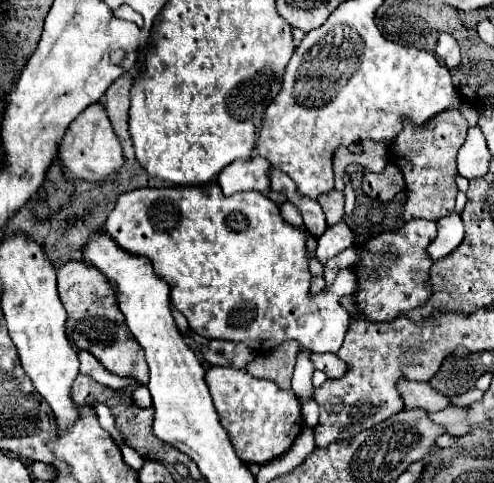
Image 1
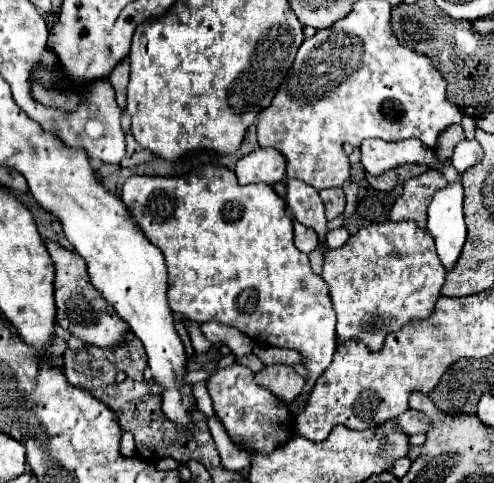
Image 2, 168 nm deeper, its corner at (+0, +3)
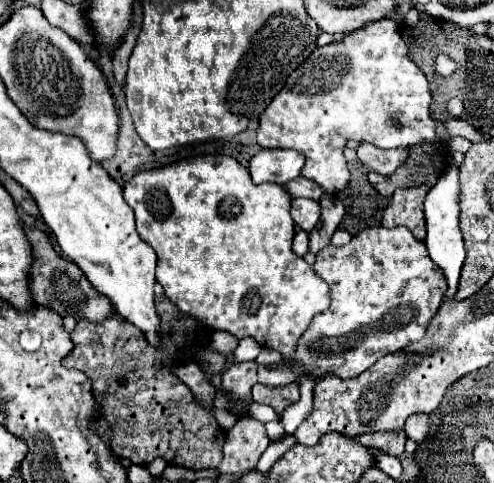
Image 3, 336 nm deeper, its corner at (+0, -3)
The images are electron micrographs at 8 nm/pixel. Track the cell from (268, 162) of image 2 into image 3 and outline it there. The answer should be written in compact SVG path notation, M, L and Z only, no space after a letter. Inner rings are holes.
M266 148L266 150L260 150L250 160L250 176L252 176L254 184L274 182L274 184L284 186L290 180L300 176L304 162L306 162L304 154L300 154L296 150Z

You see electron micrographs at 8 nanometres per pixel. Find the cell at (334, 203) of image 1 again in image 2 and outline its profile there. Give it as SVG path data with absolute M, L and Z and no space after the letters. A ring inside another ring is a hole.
M330 188L330 190L320 190L320 198L326 204L326 218L334 220L338 214L342 214L344 210L344 192L342 188Z

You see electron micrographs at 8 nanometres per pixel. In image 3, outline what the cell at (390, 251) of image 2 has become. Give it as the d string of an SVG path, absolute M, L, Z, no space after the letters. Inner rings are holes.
M404 226L366 228L342 248L326 246L316 254L316 262L312 268L332 288L332 304L326 312L316 314L306 332L298 338L296 356L292 362L284 358L280 364L258 368L260 384L280 388L290 382L300 382L300 378L304 376L314 378L318 382L326 374L336 374L340 378L356 378L382 356L394 354L406 348L408 344L420 340L428 328L428 322L440 308L446 292L444 274L428 256L426 244L416 240L412 232Z

